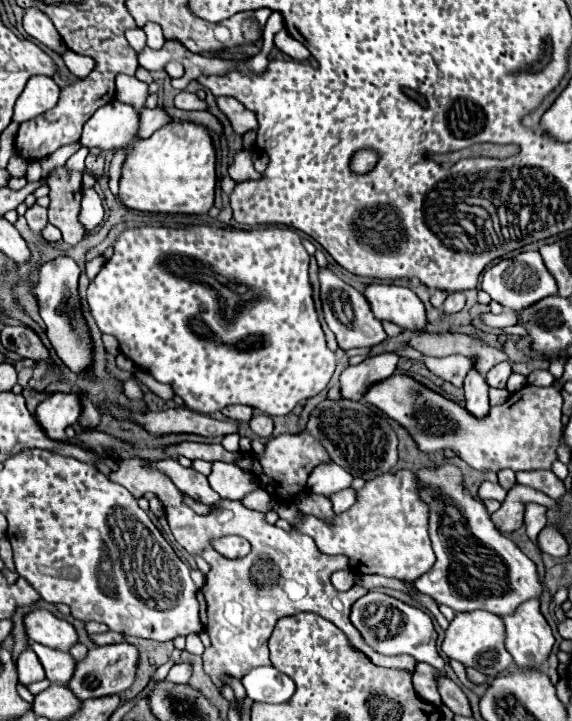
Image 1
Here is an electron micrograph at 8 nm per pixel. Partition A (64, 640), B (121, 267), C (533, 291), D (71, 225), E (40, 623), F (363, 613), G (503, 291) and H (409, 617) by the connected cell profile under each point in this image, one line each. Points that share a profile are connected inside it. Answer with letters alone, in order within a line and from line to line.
A E
B
C G
D
F H

